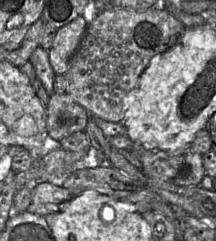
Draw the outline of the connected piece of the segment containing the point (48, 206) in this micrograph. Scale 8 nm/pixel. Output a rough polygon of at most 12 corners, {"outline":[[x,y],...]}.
{"outline":[[38,183],[28,211],[44,217],[74,197],[68,189]]}

